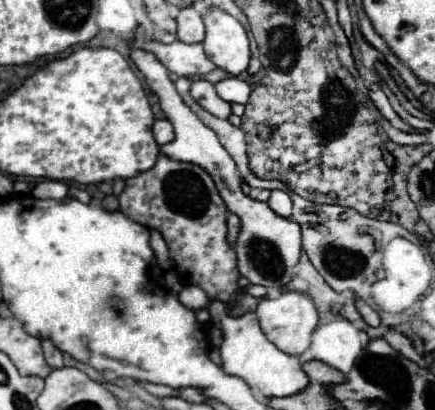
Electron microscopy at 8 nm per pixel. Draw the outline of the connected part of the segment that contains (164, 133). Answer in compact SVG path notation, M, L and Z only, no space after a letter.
M161 119L161 121L155 121L153 123L153 137L155 137L155 141L159 145L173 141L173 135L175 135L173 133L173 125L167 119Z

